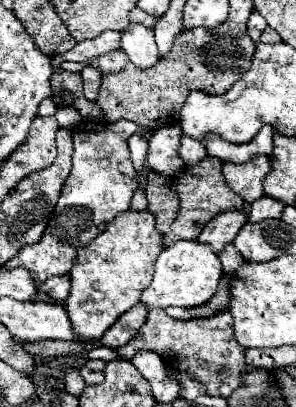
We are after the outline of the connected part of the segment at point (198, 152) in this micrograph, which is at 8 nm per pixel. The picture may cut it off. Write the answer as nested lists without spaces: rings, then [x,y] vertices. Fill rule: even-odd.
[[[181,134],[181,146],[179,146],[179,156],[183,158],[185,164],[197,164],[201,162],[207,154],[205,154],[205,148],[199,140],[193,140],[191,136],[185,136]]]

